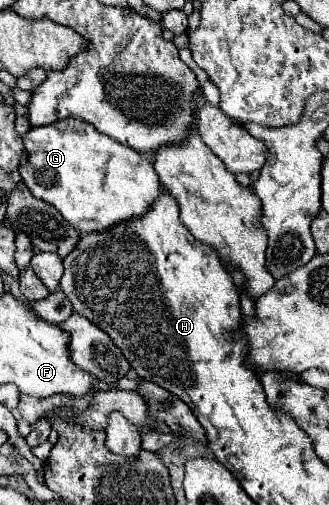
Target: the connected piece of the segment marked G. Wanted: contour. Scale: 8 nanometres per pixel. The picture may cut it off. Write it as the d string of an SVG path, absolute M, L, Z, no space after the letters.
M78 118L32 127L22 142L24 152L18 168L22 182L36 198L52 204L78 232L106 230L116 222L140 216L162 190L152 162L144 154L100 134Z

